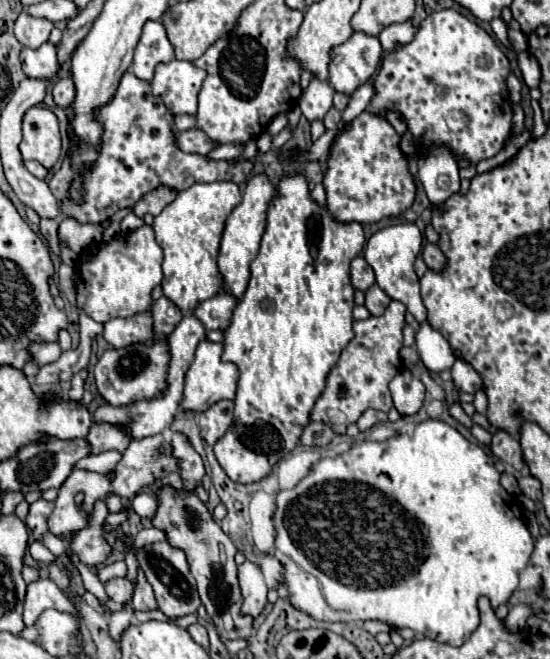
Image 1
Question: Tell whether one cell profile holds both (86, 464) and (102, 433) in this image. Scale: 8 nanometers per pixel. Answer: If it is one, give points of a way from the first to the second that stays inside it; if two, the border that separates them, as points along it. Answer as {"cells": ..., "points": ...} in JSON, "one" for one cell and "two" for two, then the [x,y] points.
{"cells":"two","points":[[89,454],[100,455],[102,452],[107,452],[108,450],[118,450],[118,452],[122,453]]}

